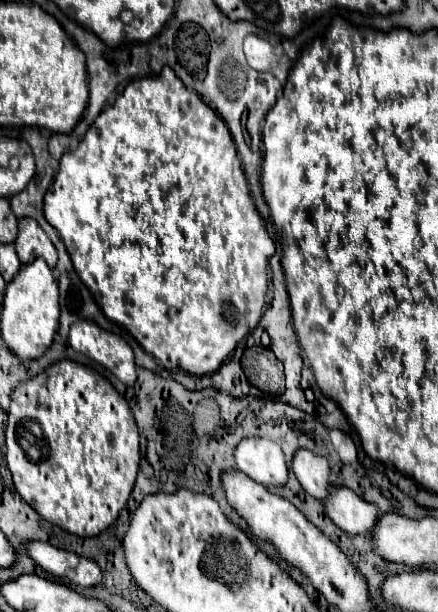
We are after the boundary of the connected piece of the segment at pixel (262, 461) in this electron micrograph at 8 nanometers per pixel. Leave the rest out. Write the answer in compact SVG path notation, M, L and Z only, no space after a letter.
M244 438L234 450L236 466L262 486L284 486L288 464L280 446L268 438Z

